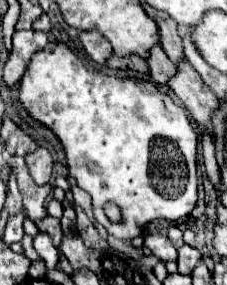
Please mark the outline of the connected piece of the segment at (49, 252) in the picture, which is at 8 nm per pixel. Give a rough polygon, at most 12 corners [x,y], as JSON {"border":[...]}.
{"border":[[47,233],[35,236],[33,245],[47,269],[56,266],[59,252]]}

